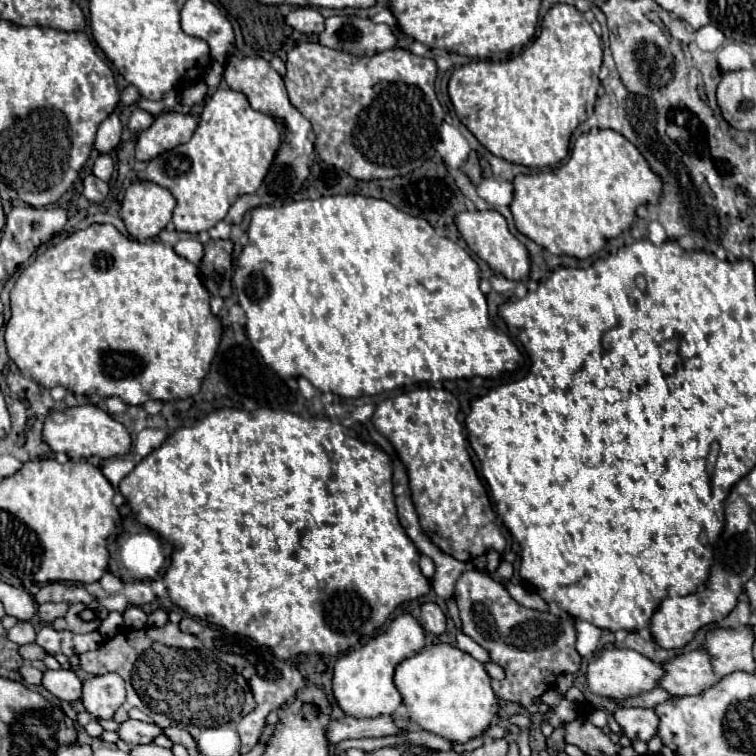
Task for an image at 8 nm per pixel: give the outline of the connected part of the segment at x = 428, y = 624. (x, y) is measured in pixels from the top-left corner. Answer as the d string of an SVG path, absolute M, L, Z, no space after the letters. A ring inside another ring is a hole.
M425 603L421 607L421 625L425 631L433 635L443 635L445 633L445 613L437 603Z

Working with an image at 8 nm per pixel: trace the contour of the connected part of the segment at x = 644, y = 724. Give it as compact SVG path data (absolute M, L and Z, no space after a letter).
M619 707L615 711L615 721L623 727L625 735L631 741L649 741L657 735L659 717L653 709L639 709L639 707Z

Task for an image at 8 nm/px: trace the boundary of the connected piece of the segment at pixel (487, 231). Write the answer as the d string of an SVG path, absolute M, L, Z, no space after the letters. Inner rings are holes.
M487 209L487 211L465 211L459 213L457 219L457 229L461 231L463 239L467 241L469 249L473 253L477 253L493 271L505 275L511 281L523 281L529 277L531 265L529 265L529 251L527 247L509 231L507 221L501 213L497 213L495 209Z

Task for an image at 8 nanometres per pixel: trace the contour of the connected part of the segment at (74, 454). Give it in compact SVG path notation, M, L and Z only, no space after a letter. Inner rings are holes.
M77 405L65 411L51 411L43 425L43 439L49 443L53 453L65 453L71 459L87 459L93 455L111 459L131 451L131 435L125 425L95 405Z

